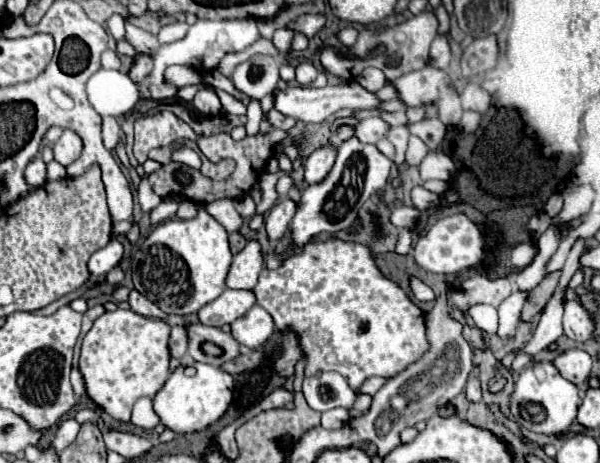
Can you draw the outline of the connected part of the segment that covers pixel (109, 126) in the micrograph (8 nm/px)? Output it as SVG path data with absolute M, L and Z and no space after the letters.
M105 116L103 118L103 144L107 150L113 150L117 140L121 136L121 128L119 128L119 122L111 116Z

